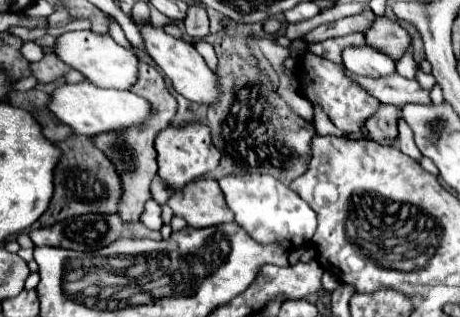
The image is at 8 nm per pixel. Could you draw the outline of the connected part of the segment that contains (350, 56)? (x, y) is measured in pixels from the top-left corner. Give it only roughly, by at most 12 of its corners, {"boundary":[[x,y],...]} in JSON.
{"boundary":[[345,48],[349,72],[381,78],[397,72],[393,60],[373,48]]}

